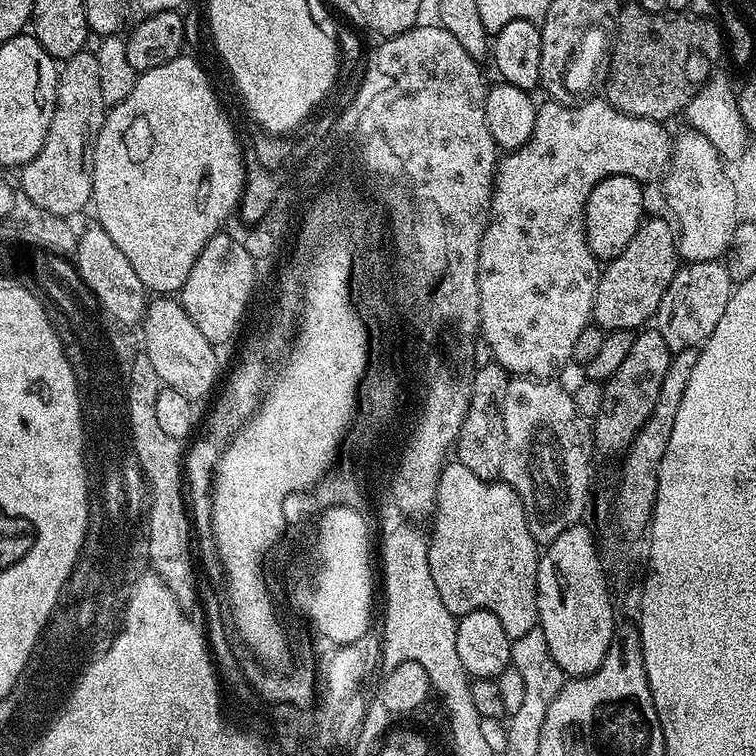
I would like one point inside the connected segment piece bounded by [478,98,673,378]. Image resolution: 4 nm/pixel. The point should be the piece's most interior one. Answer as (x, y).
(537, 276)

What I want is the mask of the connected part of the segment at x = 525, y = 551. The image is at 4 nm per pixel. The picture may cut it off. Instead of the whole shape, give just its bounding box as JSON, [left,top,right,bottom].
[430,462,541,640]

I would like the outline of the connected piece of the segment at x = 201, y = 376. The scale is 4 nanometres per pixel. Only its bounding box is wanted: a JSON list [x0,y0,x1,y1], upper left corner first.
[142,298,217,402]

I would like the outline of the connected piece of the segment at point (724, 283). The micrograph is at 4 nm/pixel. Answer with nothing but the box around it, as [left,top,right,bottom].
[654,260,734,354]

